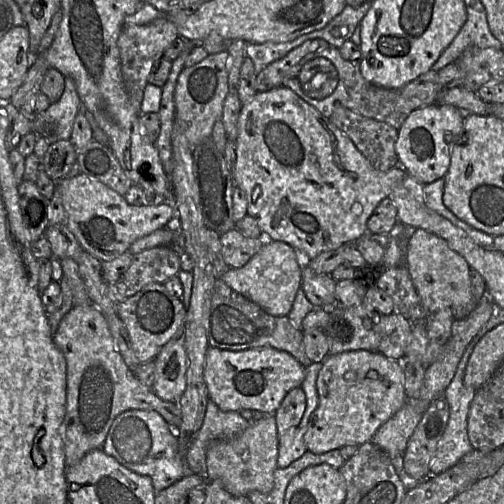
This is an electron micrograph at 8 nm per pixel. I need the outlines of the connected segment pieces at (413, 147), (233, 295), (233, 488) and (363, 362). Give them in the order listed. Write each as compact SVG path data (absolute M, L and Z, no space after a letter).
M436 102L416 109L398 129L395 151L399 165L423 184L445 177L451 162L451 148L463 136L465 118L454 106Z
M217 277L214 284L205 329L210 346L232 351L270 346L290 353L303 366L312 363L305 351L303 331L295 328L288 316L273 316L267 313L258 304L233 290L222 277Z
M274 415L252 423L235 438L212 441L206 452L207 479L219 480L233 495L248 495L251 491L270 492L274 487L274 472L278 467L278 432Z
M367 350L329 354L316 381L319 403L312 413L304 441L315 454L346 445L370 442L378 428L407 401L401 361Z

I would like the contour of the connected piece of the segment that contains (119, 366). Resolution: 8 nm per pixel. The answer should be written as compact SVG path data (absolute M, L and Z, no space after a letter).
M73 306L60 321L53 338L66 361L66 413L63 422L66 466L75 465L89 451L102 448L114 419L127 410L158 412L178 437L182 421L179 403L160 398L139 381L117 349L107 316L97 306Z

